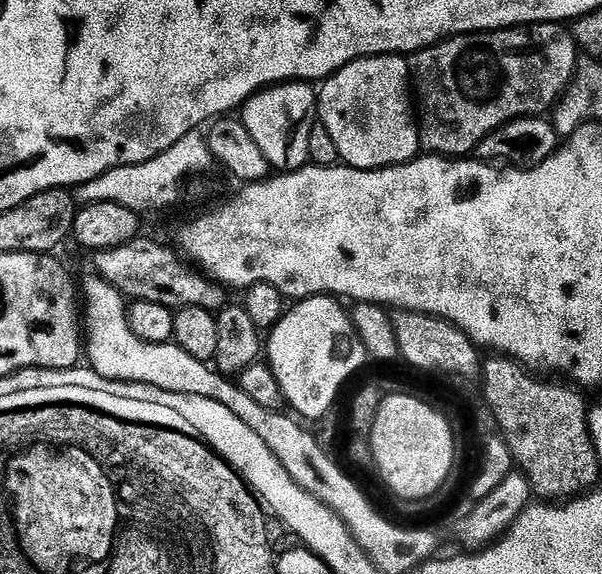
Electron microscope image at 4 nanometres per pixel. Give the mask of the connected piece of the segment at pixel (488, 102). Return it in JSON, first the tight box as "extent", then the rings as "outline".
{"extent":[408,22,580,160],"outline":[[[536,22],[524,26],[512,26],[505,30],[460,34],[439,42],[437,46],[428,46],[424,50],[419,50],[417,54],[409,55],[408,61],[410,63],[412,90],[416,95],[416,118],[420,123],[418,136],[421,149],[430,156],[441,156],[457,160],[473,155],[477,151],[478,145],[492,132],[500,129],[501,126],[506,126],[509,122],[515,122],[517,118],[533,118],[553,111],[554,107],[558,105],[558,99],[565,94],[570,79],[574,77],[574,72],[577,70],[580,61],[580,51],[578,43],[574,40],[573,33],[565,25],[556,22]]]}

